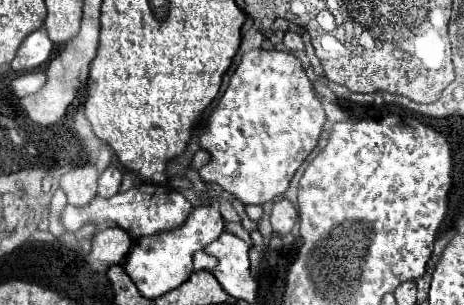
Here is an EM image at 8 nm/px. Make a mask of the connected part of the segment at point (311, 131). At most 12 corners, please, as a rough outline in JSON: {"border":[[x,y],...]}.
{"border":[[251,50],[199,136],[199,170],[271,202],[325,112],[291,52]]}

